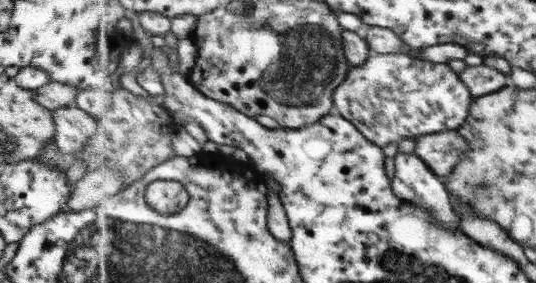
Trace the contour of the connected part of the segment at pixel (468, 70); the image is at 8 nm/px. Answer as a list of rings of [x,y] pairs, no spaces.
[[[482,63],[478,66],[466,66],[459,76],[469,86],[474,98],[500,91],[510,84],[509,76]]]

